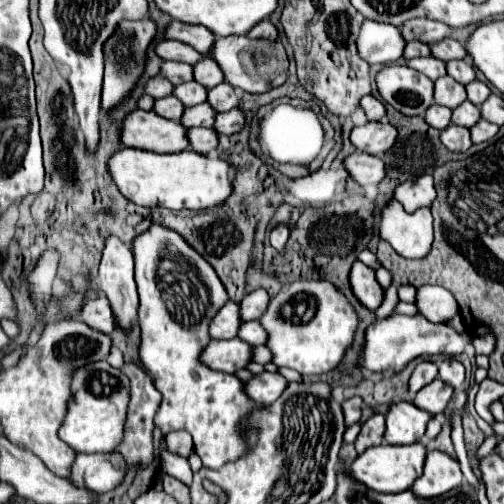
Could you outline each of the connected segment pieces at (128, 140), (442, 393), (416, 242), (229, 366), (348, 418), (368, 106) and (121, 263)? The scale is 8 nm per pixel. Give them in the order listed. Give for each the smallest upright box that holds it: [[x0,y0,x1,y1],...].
[[122,110,190,152],[414,378,454,416],[380,200,432,258],[204,338,252,372],[342,396,362,426],[360,96,386,120],[100,236,138,328]]

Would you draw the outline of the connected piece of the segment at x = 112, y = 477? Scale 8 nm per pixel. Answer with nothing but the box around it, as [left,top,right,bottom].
[72,452,128,492]

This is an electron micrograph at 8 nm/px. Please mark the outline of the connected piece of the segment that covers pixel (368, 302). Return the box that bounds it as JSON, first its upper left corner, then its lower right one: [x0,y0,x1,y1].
[352,262,384,310]

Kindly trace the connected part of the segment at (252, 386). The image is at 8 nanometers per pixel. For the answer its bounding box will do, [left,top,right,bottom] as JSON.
[248,372,288,406]

